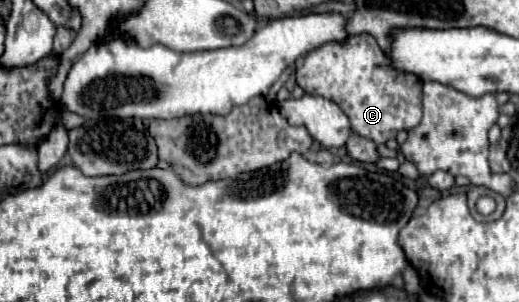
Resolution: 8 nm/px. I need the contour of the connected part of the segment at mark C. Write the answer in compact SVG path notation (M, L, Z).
M365 33L349 37L345 39L345 43L325 43L325 47L317 47L317 51L311 51L305 57L303 65L297 69L297 83L305 89L305 93L335 101L349 117L351 131L365 139L371 139L377 145L393 139L399 131L411 129L421 121L421 79L395 71L387 63L387 57L379 49L377 41Z

